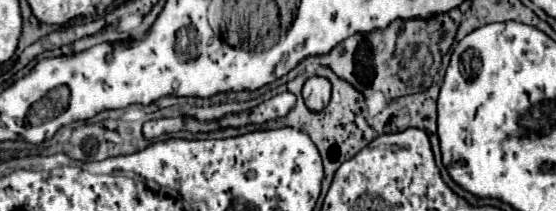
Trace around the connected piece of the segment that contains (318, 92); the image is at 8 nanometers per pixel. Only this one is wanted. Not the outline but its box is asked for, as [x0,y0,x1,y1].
[302,76,332,112]

